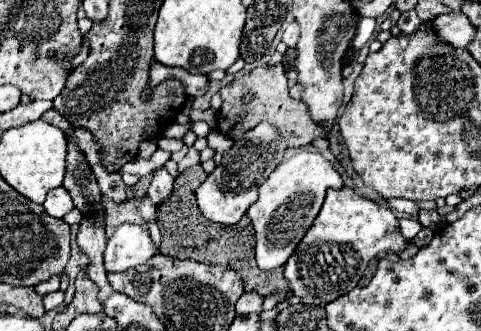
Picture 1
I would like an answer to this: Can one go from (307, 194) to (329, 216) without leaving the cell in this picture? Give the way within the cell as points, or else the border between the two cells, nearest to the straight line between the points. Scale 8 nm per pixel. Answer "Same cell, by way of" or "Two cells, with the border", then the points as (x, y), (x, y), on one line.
Two cells, with the border (299, 242), (305, 237), (307, 230), (311, 228), (315, 218), (319, 215), (325, 201), (326, 191), (328, 189), (340, 190), (344, 186)

